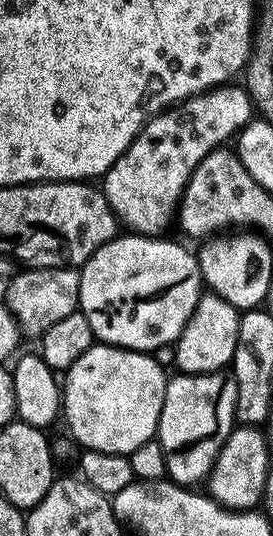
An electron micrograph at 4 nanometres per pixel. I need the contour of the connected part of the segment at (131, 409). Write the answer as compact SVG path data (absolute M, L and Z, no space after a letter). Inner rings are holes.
M95 344L88 348L88 352L84 352L84 356L80 356L80 360L76 360L76 364L72 364L66 371L67 380L62 386L62 408L64 411L64 422L66 418L66 426L70 429L70 434L79 442L79 447L87 450L99 450L105 454L124 454L131 455L136 448L140 448L140 444L151 441L158 433L158 421L160 420L160 412L164 408L164 392L166 391L166 383L168 381L167 371L160 365L154 356L141 350L125 350L119 346L108 346L105 344Z

